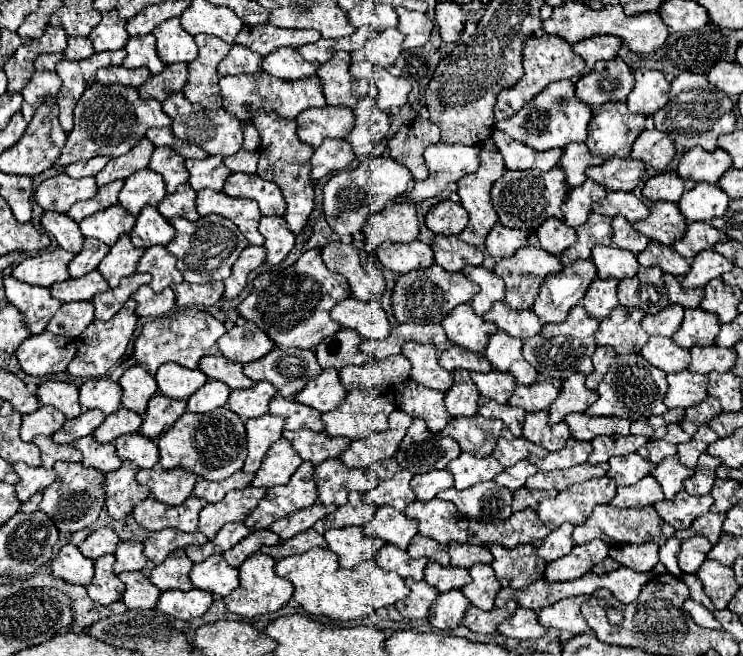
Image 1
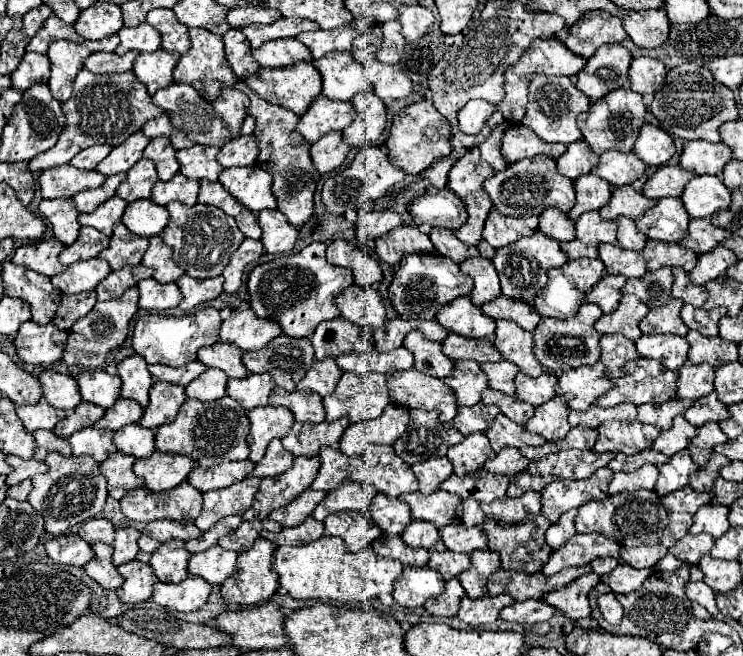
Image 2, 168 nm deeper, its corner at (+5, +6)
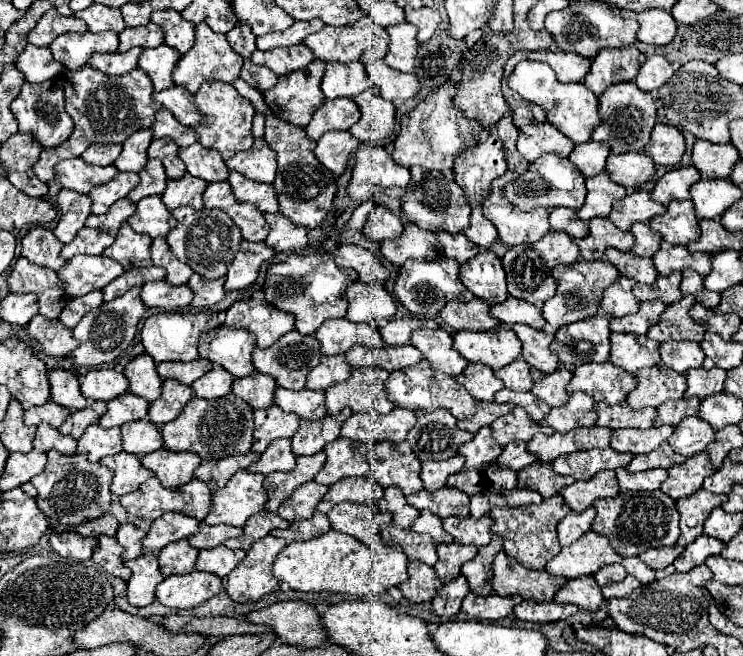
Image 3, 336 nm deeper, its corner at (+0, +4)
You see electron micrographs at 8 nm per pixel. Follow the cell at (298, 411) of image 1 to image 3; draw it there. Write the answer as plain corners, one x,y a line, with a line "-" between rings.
278,388
274,394
274,404
286,412
294,412
300,418
308,420
322,420
326,416
324,404
324,390
286,390

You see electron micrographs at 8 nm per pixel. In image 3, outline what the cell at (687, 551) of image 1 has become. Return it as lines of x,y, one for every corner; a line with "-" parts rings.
702,534
702,536
696,538
690,546
684,548
684,552
682,552
682,554
678,556
678,560
674,562
674,568
676,568
678,572
688,572
688,570
692,570
694,566
702,564
708,556
720,554
722,550
724,550
724,542
722,542
722,540

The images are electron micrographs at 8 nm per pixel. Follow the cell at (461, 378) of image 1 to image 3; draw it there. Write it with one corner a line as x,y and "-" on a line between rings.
470,364
456,380
466,390
470,390
476,400
494,400
494,394
504,388
502,380
498,380
490,366
484,364

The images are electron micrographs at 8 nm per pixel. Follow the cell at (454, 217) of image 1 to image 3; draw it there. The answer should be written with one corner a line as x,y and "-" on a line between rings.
426,172
420,182
414,182
408,188
408,192
402,196
402,212
418,228
424,228
430,232
446,230
450,234
460,234
470,224
470,204
462,188
454,182
452,176
444,176
438,172

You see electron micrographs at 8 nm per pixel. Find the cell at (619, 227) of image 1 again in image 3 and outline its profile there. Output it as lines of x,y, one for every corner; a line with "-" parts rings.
642,222
634,224
630,232
636,238
636,246
632,248
632,254
642,256
642,258
652,258
658,252
660,242
662,242
662,234
654,232
648,224
642,224

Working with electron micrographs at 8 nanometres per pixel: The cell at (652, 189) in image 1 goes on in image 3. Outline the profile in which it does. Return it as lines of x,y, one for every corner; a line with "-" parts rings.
678,166
670,172
666,172
656,184
654,190
650,192
652,198
660,204
670,204
672,200
686,200
690,198
690,186
700,180
698,168
690,166

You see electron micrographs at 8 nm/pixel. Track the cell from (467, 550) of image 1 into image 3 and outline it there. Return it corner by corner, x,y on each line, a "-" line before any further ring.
482,516
482,518
446,518
444,520
444,530
454,536
454,540
462,544
476,544
476,546
486,546
492,540
492,518

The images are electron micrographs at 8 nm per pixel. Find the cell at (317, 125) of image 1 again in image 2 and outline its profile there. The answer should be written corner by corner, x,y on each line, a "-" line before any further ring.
317,96
309,110
301,116
297,124
297,132
305,136
307,142
317,142
323,134
333,130
343,130
353,120
353,104
351,102
337,102
325,96

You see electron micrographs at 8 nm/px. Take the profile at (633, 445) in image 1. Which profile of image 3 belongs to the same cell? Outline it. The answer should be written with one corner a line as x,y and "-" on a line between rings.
660,426
660,428
648,428
648,430
636,430
636,428
612,430
610,446
618,452
646,454
658,448
672,432
674,432
672,426

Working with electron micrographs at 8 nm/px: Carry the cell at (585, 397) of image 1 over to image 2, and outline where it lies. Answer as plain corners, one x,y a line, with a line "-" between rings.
597,362
593,366
579,366
563,372
555,388
557,396
571,396
571,400
567,402
569,410
587,410
587,406
591,406
601,394
605,394
613,386
613,380
605,378
603,370
605,366

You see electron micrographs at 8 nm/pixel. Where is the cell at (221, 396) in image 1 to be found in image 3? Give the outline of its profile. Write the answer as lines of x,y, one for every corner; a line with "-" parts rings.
214,366
210,372
206,372
206,376
198,378
192,384
192,388
194,388
196,396
202,396
202,398
222,398
222,396
230,394
230,390
232,390
232,376
224,368

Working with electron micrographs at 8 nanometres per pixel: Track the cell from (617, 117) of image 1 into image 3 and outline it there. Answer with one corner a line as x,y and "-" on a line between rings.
618,82
606,88
600,96
600,126
594,130
592,140
608,142
614,154
642,152
650,140
656,124
656,104
650,92
642,92
634,82

